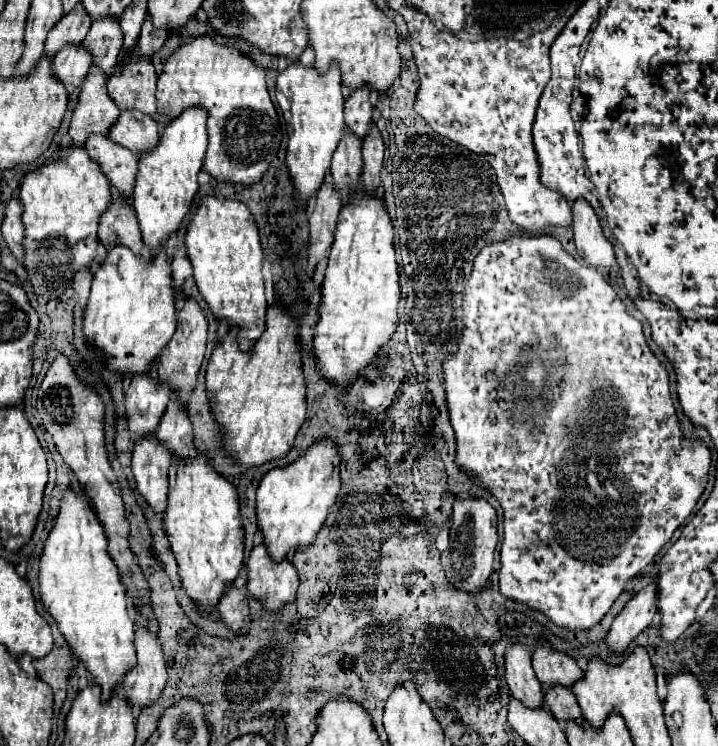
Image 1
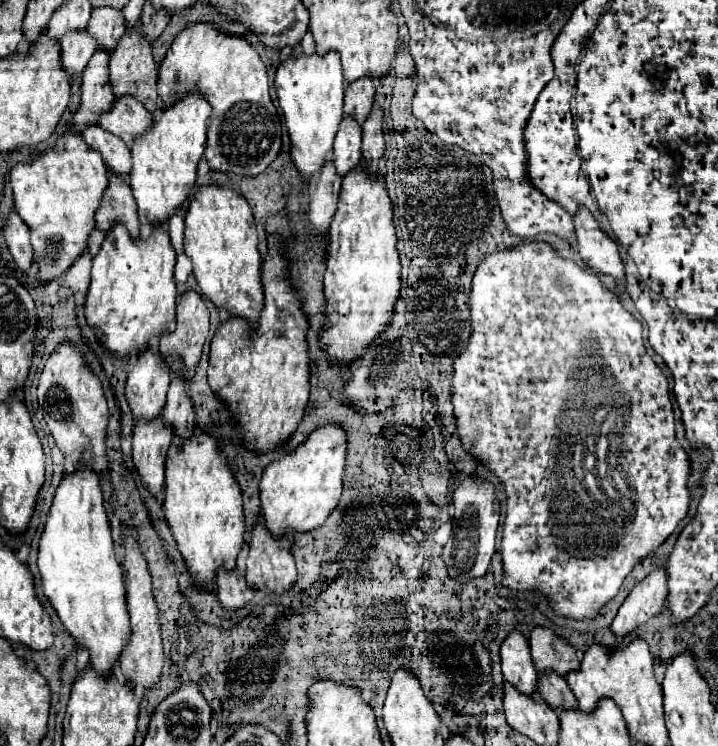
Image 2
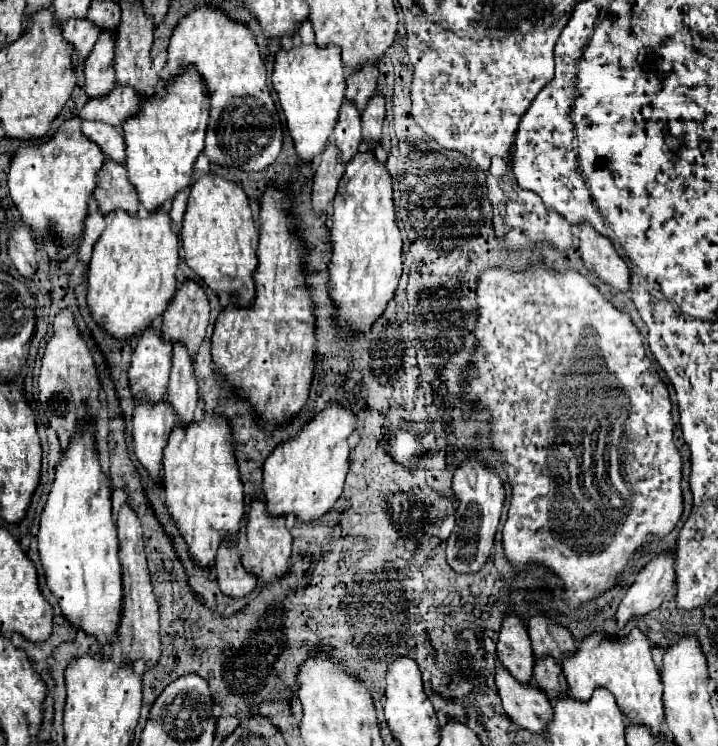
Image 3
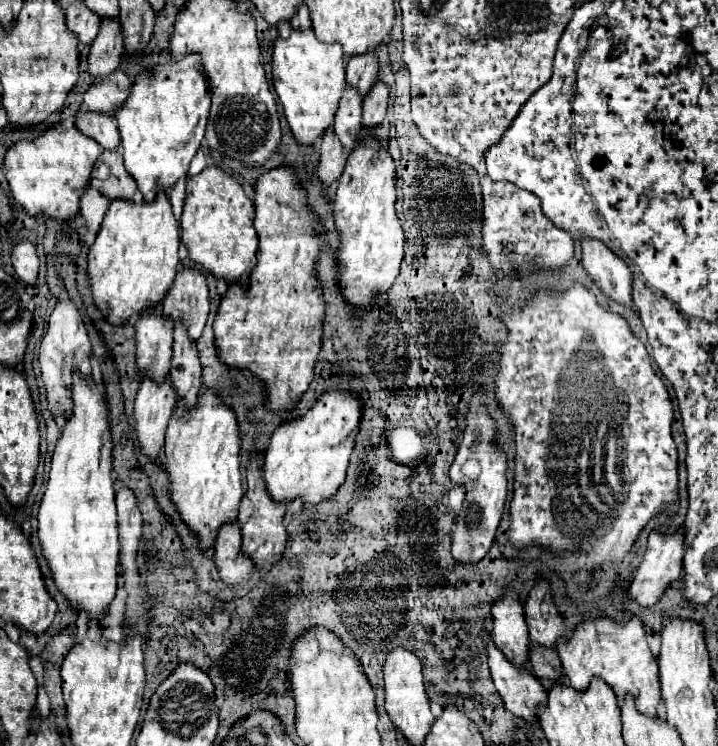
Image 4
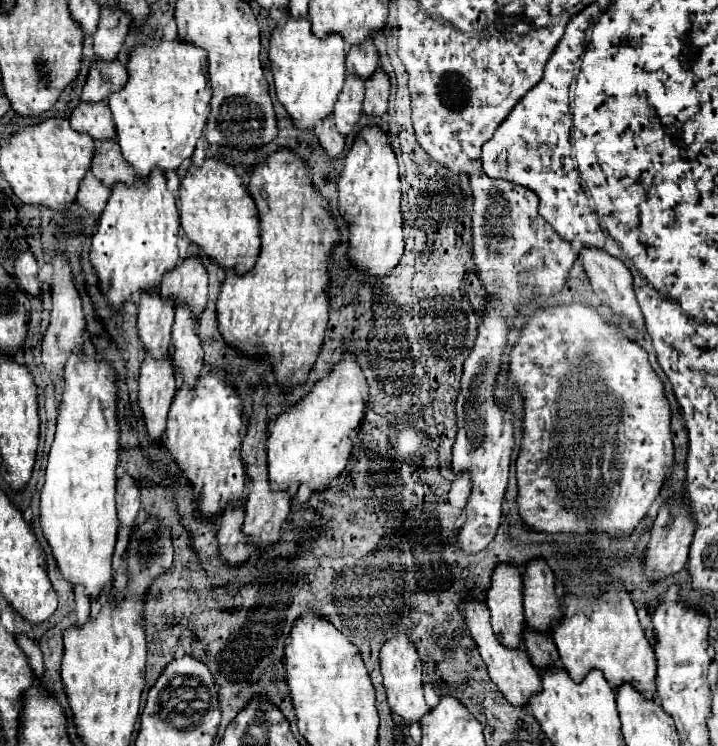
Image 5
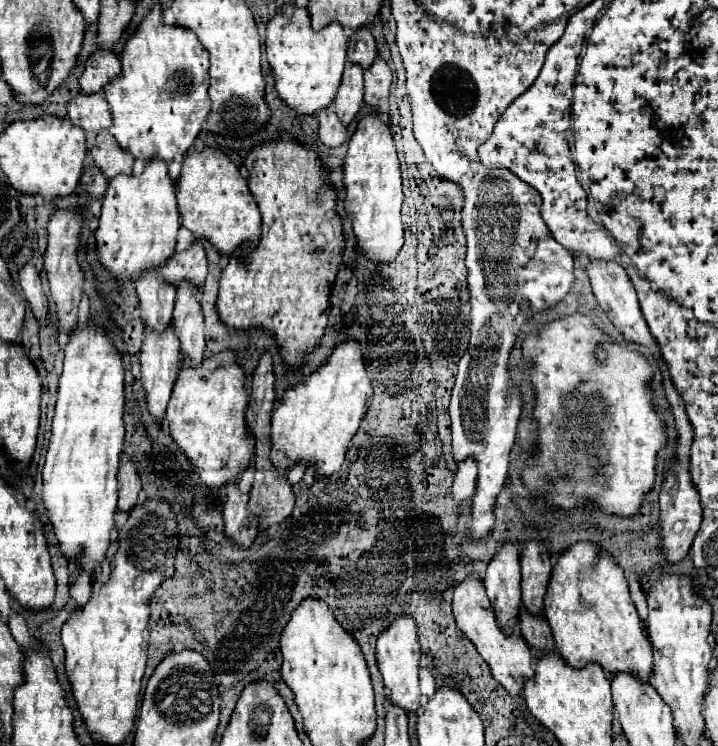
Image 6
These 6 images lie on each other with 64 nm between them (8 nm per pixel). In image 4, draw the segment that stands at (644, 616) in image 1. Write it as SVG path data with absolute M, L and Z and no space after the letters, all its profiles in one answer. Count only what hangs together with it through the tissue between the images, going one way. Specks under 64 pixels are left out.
M678 528L674 532L658 532L652 530L648 536L648 550L644 554L642 564L638 566L638 572L634 576L634 582L630 586L630 596L640 606L654 606L662 592L668 588L672 580L682 576L682 552L684 552L684 528Z

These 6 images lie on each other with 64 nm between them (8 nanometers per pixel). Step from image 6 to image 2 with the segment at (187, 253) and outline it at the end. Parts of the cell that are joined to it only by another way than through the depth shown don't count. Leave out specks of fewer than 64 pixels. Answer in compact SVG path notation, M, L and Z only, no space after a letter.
M186 290L176 306L176 330L160 338L160 352L168 360L184 358L184 376L192 378L208 336L210 312L196 290Z

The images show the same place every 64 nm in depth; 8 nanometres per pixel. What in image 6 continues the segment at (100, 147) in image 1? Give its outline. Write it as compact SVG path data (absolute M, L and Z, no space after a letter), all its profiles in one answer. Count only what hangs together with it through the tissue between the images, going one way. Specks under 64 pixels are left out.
M78 92L66 106L72 124L84 128L88 134L98 134L112 124L108 102L102 94L82 94Z

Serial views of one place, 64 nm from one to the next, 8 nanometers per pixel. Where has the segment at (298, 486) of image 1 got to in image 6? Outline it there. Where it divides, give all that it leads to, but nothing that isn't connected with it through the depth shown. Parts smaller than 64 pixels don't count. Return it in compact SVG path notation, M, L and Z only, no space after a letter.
M344 340L332 348L332 354L310 374L290 386L272 414L272 460L278 468L292 468L300 460L314 462L318 474L340 470L352 436L356 434L368 406L372 386L364 368L362 348L356 340Z

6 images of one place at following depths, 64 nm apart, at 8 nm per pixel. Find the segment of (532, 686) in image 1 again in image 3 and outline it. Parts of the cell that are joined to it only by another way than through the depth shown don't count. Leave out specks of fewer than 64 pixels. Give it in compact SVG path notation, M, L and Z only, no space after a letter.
M506 614L498 632L496 652L506 666L506 670L520 682L528 682L534 666L534 652L530 646L530 636L522 620L516 614Z

